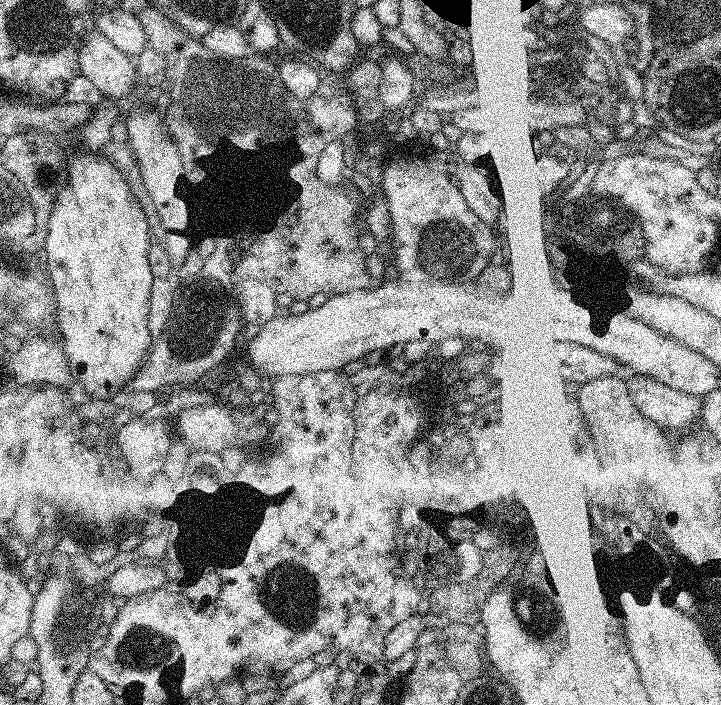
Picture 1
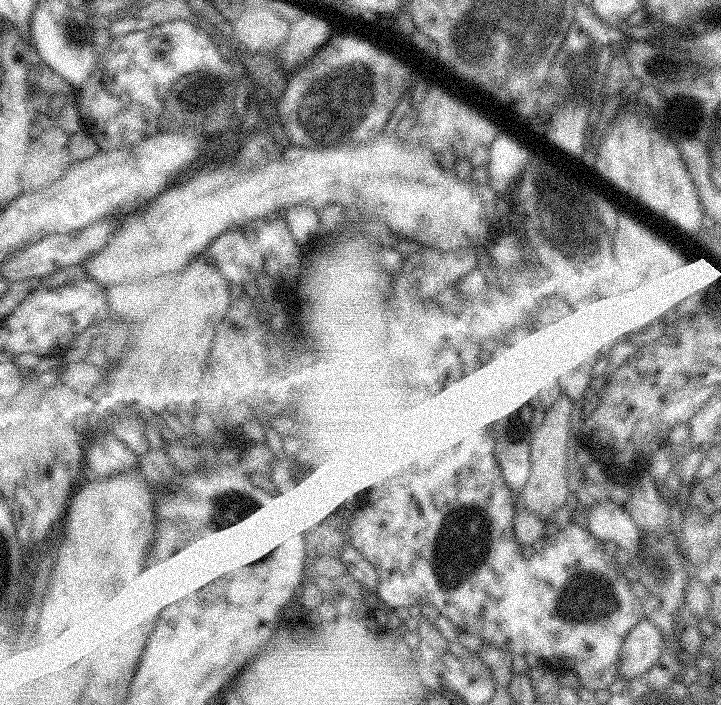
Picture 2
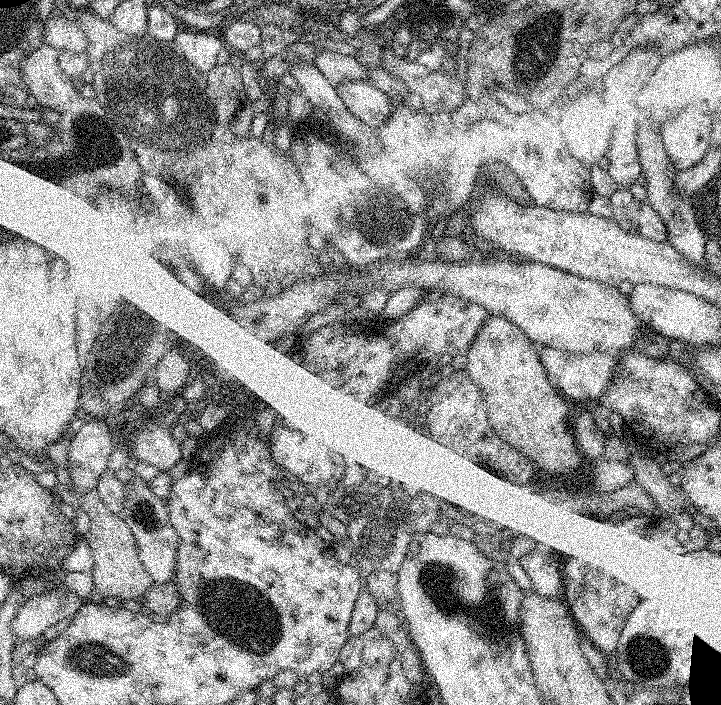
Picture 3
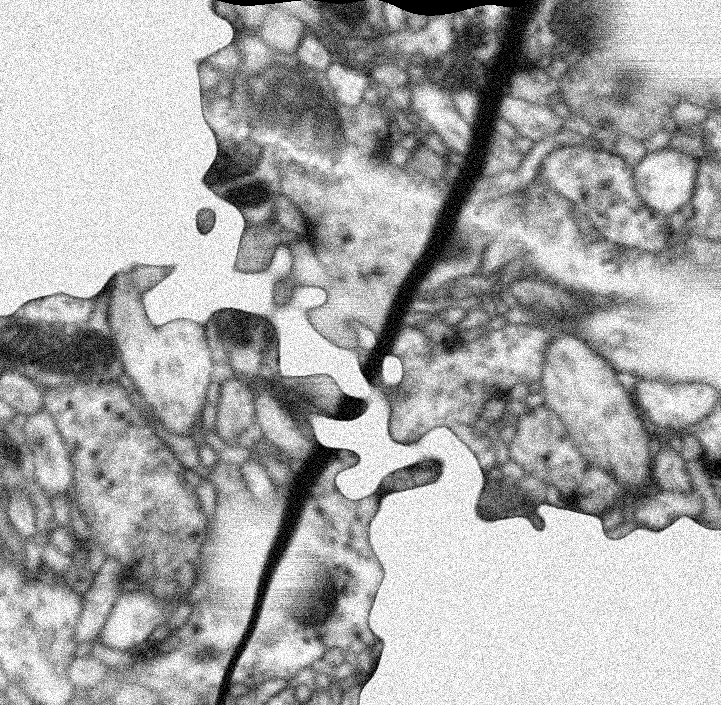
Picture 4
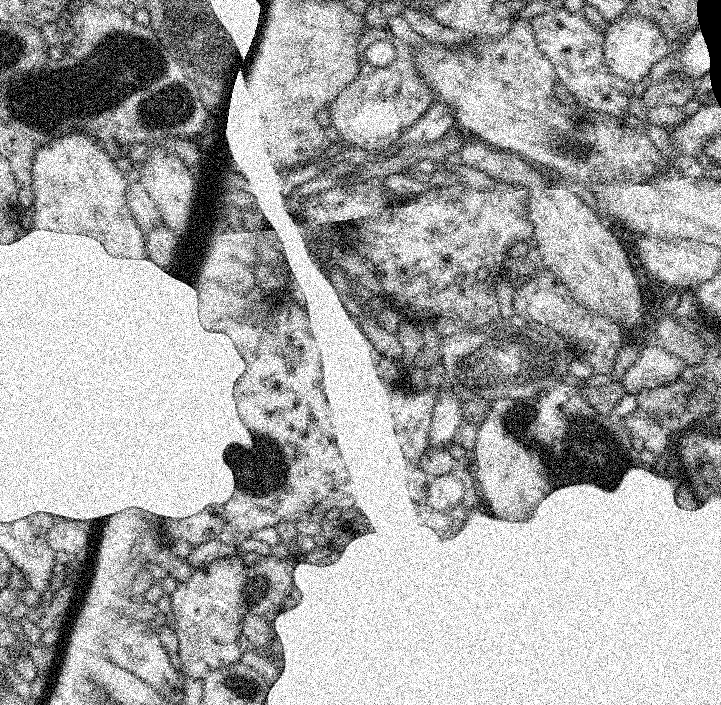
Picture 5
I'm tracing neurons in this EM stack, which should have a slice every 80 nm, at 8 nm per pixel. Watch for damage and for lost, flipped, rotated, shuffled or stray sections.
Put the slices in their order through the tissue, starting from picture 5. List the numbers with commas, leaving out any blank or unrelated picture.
5, 4, 3, 2, 1

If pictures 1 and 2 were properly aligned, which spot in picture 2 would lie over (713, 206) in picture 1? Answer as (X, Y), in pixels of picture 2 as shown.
(91, 78)

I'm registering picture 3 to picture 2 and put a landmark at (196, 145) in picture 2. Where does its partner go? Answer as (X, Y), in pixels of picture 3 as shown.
(504, 225)

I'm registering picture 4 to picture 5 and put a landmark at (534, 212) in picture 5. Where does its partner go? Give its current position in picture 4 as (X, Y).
(540, 360)

